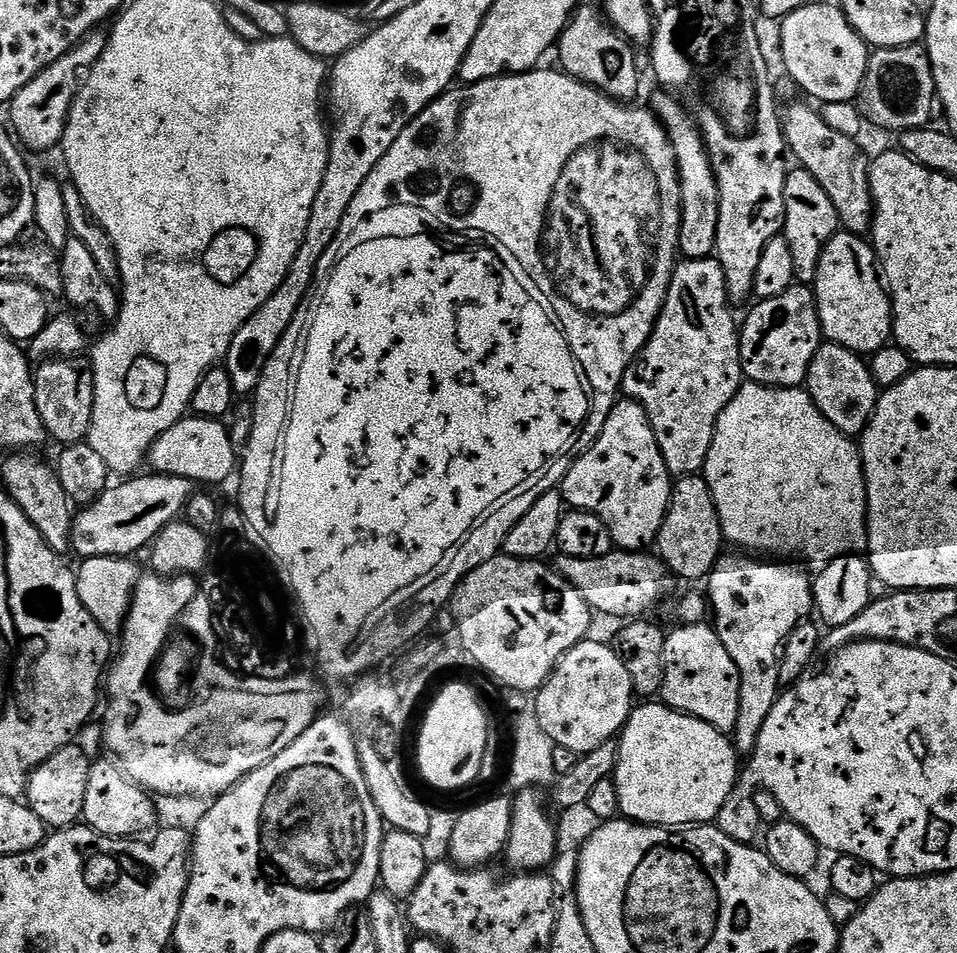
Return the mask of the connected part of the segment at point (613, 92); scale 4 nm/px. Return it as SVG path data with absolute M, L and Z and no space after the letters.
M587 2L581 3L568 17L568 24L565 25L558 41L558 52L559 48L559 67L567 76L597 88L611 100L635 101L632 99L640 92L640 68L636 65L637 49L608 23L601 9L599 12Z

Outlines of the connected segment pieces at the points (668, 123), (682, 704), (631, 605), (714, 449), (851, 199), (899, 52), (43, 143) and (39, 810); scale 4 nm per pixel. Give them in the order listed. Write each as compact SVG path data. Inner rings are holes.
M672 94L656 96L650 103L674 146L674 158L678 158L678 178L682 182L682 230L680 231L679 255L686 260L706 260L716 251L718 234L718 210L720 195L716 185L716 175L708 152L704 148L704 138L696 126L696 121L688 114L688 109Z
M711 623L680 624L666 635L666 674L663 703L688 716L698 718L719 732L732 734L738 722L740 675L734 658L730 658L722 638L718 638Z
M613 550L602 558L570 558L557 555L554 567L561 576L586 598L597 613L613 616L619 622L631 622L647 617L672 592L674 577L659 555L642 552Z
M751 382L741 383L738 394L722 410L716 420L714 442L710 446L710 454L702 469L704 481L710 486L710 494L714 498L714 506L718 510L720 525L724 531L724 539L729 545L737 544L737 549L748 554L763 554L768 558L795 558L797 561L809 560L815 566L829 564L839 556L860 554L868 546L868 483L864 480L864 462L860 458L860 449L853 437L842 434L818 410L812 395L803 387L799 388L767 388L765 384Z
M811 103L792 104L782 116L784 139L789 153L796 155L795 163L808 172L826 190L840 219L840 228L856 236L864 236L872 227L872 191L868 181L869 157L860 153L857 141L826 126L819 111Z
M911 44L901 48L878 48L869 55L866 78L860 87L858 107L869 125L899 134L923 128L938 104L936 83L927 47Z
M104 30L87 32L84 39L72 51L67 52L62 58L58 58L58 62L54 62L49 68L38 73L29 84L22 86L22 90L18 90L18 94L12 97L10 128L15 139L25 149L28 147L32 152L48 152L51 148L61 147L72 104L82 85L90 78L96 61L106 50L108 37L109 33Z
M73 742L67 744L62 750L50 754L50 758L46 758L46 762L39 764L39 766L28 775L28 791L26 793L28 808L34 810L34 814L38 814L38 818L42 818L42 822L52 830L79 825L84 814L84 807L86 806L86 786L90 783L90 770L92 769L94 760L93 757L88 757L78 745L79 743Z

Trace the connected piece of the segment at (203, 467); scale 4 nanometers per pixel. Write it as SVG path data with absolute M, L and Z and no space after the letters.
M189 415L152 443L150 464L157 473L166 476L181 476L200 484L224 484L233 479L238 468L238 458L230 442L229 425L218 420L207 420L205 416Z

